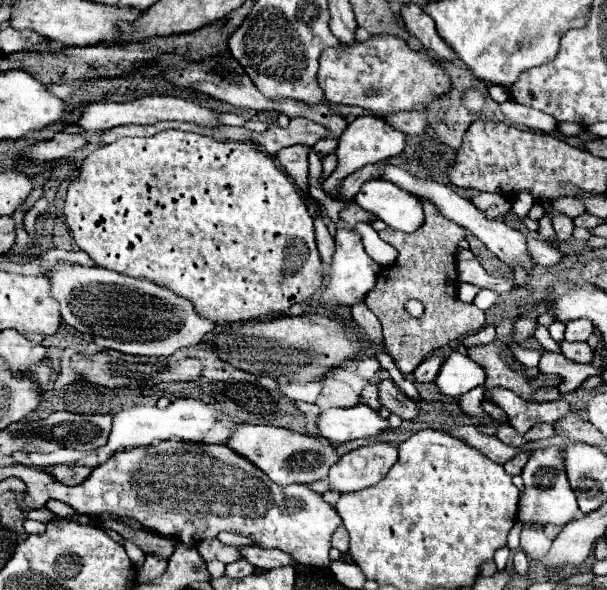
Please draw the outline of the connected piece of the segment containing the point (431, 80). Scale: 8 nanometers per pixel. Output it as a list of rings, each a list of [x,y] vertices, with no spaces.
[[[372,36],[368,42],[338,50],[324,50],[320,56],[318,82],[324,88],[326,100],[332,104],[360,106],[382,116],[400,110],[414,110],[416,106],[426,106],[434,98],[448,92],[448,74],[428,60],[422,52],[414,52],[408,44],[396,36]]]

